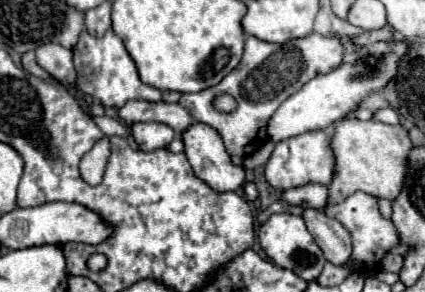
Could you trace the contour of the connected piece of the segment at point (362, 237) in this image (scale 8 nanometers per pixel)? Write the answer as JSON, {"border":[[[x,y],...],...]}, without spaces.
{"border":[[[356,192],[350,198],[346,198],[340,204],[328,204],[324,210],[330,218],[338,220],[352,238],[352,256],[348,258],[348,262],[344,266],[352,266],[356,264],[360,270],[378,270],[378,264],[382,260],[382,256],[386,256],[390,252],[390,248],[400,244],[398,238],[398,230],[394,230],[394,224],[390,218],[384,218],[378,210],[378,200],[366,192]]]}

